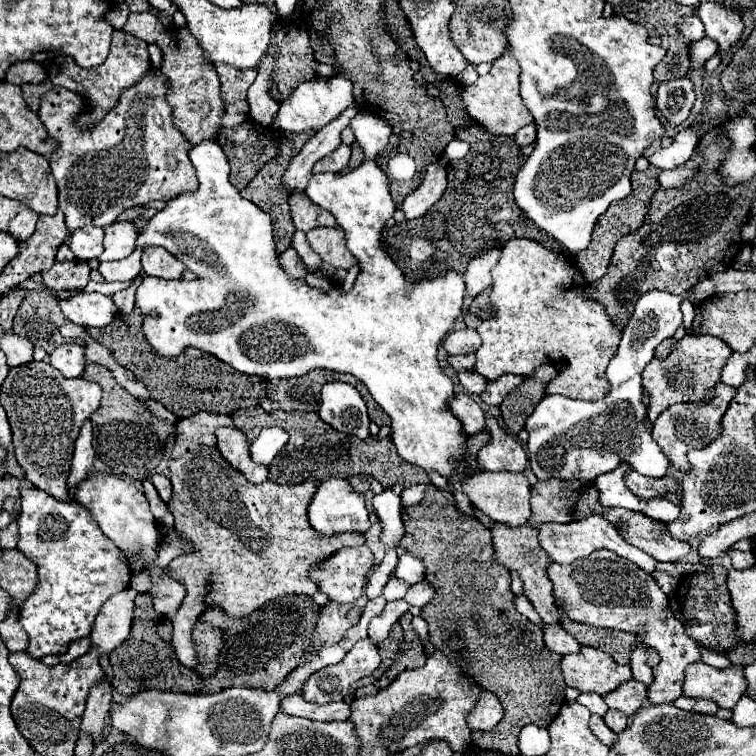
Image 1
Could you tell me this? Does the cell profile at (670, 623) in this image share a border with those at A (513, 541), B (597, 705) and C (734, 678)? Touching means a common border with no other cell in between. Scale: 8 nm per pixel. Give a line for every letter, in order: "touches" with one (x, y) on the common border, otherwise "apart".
A: touches (552, 586)
B: apart
C: touches (684, 675)

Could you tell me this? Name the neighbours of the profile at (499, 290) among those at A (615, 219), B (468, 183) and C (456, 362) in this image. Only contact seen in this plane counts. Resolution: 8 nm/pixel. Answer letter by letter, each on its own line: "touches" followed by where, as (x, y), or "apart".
A: touches (579, 269)
B: touches (540, 244)
C: touches (474, 361)

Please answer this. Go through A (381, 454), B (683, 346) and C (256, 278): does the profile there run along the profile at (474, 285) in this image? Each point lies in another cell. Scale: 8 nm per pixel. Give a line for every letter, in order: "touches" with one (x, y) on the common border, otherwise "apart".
A: apart
B: apart
C: touches (464, 284)

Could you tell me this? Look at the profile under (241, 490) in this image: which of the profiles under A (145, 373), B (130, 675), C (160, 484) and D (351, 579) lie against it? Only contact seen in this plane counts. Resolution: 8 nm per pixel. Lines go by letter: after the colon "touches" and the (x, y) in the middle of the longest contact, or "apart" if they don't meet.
A: touches (205, 411)
B: touches (178, 657)
C: touches (171, 490)
D: touches (328, 559)

